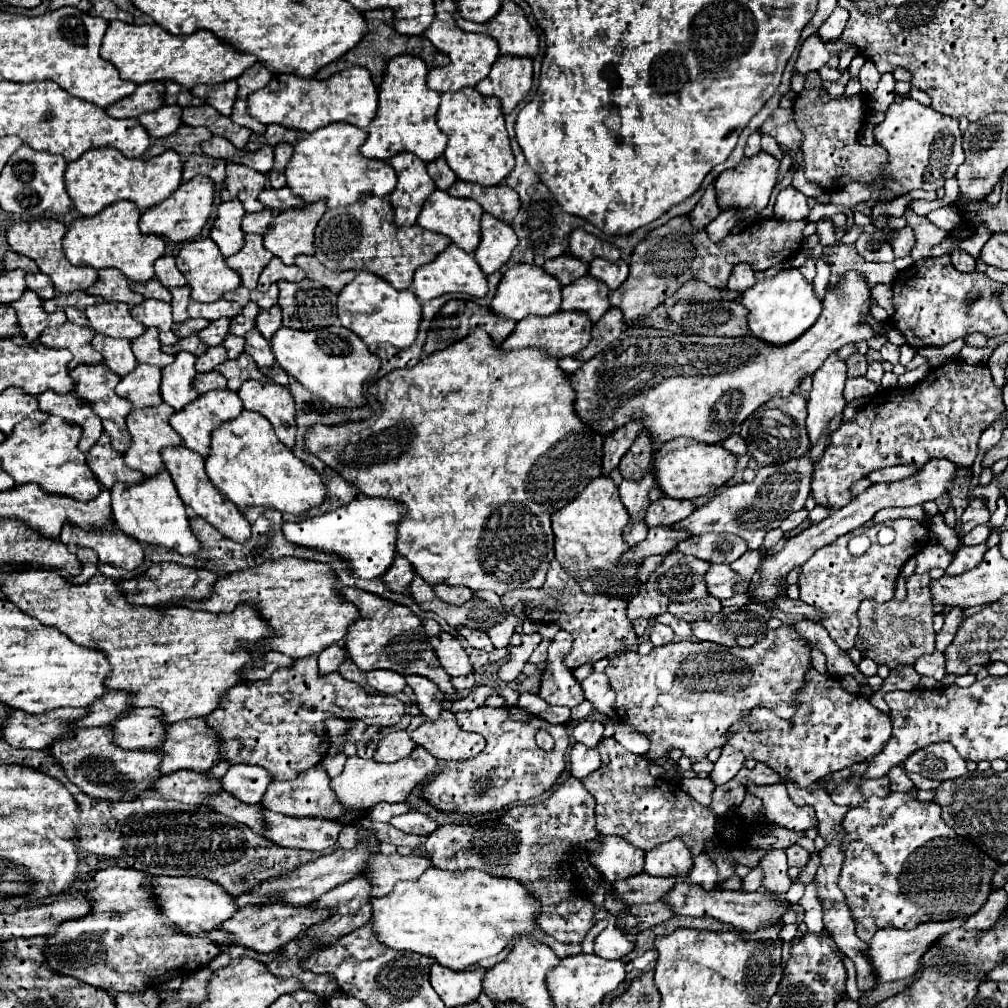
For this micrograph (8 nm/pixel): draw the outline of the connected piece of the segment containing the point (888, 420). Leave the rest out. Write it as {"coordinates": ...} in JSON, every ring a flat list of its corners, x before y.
{"coordinates":[[952,359,938,369,932,369,926,375,926,379,914,387,880,391,854,415,852,421,846,421,840,425,840,429,832,431,830,443,826,445,822,459,814,463,810,495,818,505,836,511,848,505,848,501,852,501,850,495,852,485,862,477,868,477,876,469,884,469,892,465,922,467,934,457,944,457,956,465,970,467,978,455,976,443,980,439,980,433,1000,417,1004,417,1002,391,994,385,990,369,986,365,970,365,962,359]]}

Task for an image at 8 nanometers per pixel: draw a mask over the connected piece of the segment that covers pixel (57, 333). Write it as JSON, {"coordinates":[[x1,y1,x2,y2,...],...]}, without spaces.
{"coordinates":[[64,323,60,327,44,329,40,335,40,343,54,349,68,349,72,351,70,369,80,364,98,364,102,362,102,355,96,351,90,341,96,333,90,327,80,327,72,323]]}

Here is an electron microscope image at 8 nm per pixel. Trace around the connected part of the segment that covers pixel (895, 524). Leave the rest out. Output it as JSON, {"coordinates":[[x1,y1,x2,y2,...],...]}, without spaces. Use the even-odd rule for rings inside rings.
{"coordinates":[[894,519,878,523,870,529,856,529,838,537,834,543,818,549,802,567,802,575,798,579,800,585,800,601,816,607,820,611,820,625,830,633,830,637,838,643,842,651,850,651,854,647,858,635,858,607,864,599,886,603,894,597,896,579,902,571,902,565,916,555,924,545,928,545,928,527,916,519],[882,525,890,525,896,531,896,539,890,545,880,545,876,541,876,533],[856,535,868,535,872,545,860,557,850,555,848,541]]}

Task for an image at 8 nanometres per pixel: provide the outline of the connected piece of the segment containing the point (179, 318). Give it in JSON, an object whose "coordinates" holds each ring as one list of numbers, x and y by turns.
{"coordinates":[[184,285,184,287,176,287,176,289,170,289,172,293,172,309,174,309,174,323,184,323,188,319,188,313,186,313,186,307,188,307,188,301,190,301,190,287]]}

